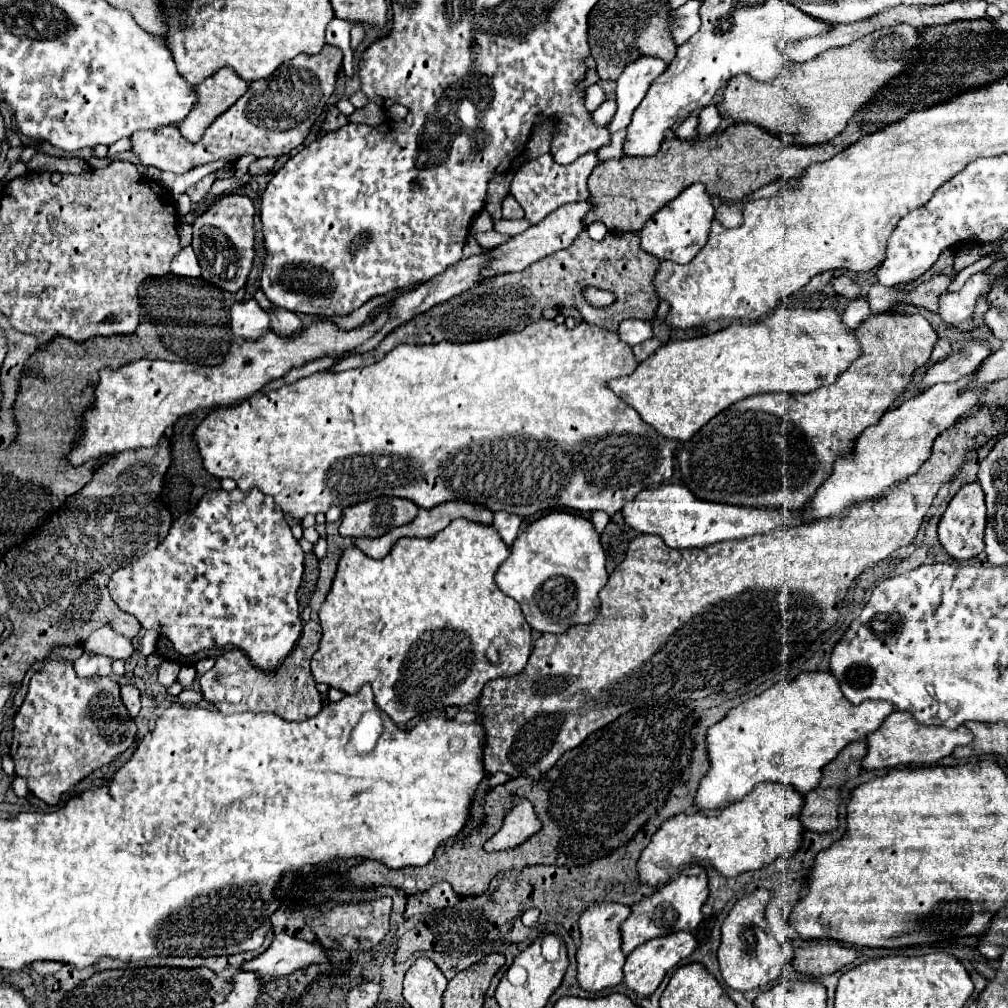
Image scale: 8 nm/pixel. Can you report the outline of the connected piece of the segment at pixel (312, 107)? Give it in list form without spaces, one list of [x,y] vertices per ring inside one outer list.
[[[333,18],[333,22],[327,26],[327,46],[321,54],[299,54],[297,58],[285,62],[285,66],[279,66],[269,78],[255,80],[249,86],[247,94],[243,94],[227,112],[223,112],[213,122],[213,126],[207,128],[205,136],[197,144],[185,140],[177,126],[165,126],[161,130],[141,130],[133,134],[133,152],[139,156],[141,164],[173,174],[183,174],[191,168],[221,158],[239,160],[245,154],[253,154],[255,158],[279,158],[283,154],[289,154],[293,148],[303,144],[309,130],[325,110],[327,100],[335,92],[341,62],[345,78],[353,78],[353,52],[349,48],[349,30],[349,22]]]

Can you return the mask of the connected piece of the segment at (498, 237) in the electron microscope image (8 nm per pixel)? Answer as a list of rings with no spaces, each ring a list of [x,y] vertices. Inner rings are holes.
[[[489,230],[489,232],[481,232],[481,234],[475,234],[475,240],[483,246],[483,250],[491,250],[503,242],[507,242],[511,236],[509,234],[499,234],[495,230]]]

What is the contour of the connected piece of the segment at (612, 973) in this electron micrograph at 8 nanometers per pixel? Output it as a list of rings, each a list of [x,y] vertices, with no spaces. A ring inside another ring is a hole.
[[[593,902],[579,916],[581,944],[577,948],[577,982],[587,992],[615,986],[623,980],[625,954],[621,952],[621,924],[629,916],[629,908],[613,902]]]

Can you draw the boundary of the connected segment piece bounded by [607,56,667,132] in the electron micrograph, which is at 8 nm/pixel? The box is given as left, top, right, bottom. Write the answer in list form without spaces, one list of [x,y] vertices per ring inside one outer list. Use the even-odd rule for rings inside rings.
[[[641,56],[635,62],[627,64],[617,78],[617,114],[607,124],[611,132],[627,128],[631,122],[631,114],[645,98],[651,82],[663,74],[667,62],[653,56]]]

